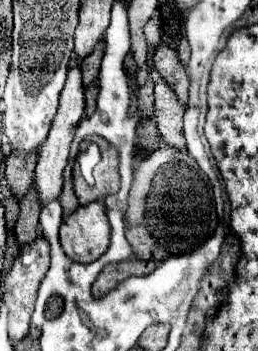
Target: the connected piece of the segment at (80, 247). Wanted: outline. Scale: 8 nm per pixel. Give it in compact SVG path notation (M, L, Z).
M99 201L67 215L59 229L59 241L65 255L77 263L97 261L107 251L109 235L111 229L105 207Z

